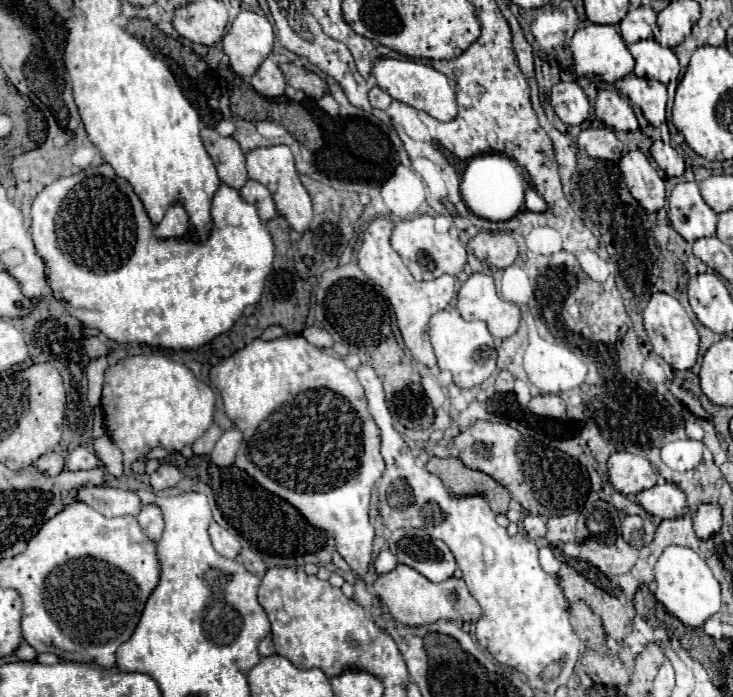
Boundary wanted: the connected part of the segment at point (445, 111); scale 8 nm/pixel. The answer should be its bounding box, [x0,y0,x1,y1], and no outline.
[372,58,456,122]

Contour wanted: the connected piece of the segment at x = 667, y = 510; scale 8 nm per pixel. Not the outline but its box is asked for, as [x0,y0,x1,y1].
[636,484,686,518]

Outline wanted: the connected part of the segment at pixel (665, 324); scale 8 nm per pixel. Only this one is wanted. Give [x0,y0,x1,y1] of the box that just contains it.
[642,292,700,370]

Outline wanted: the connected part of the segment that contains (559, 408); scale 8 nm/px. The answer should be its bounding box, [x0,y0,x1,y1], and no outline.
[528,394,566,420]

